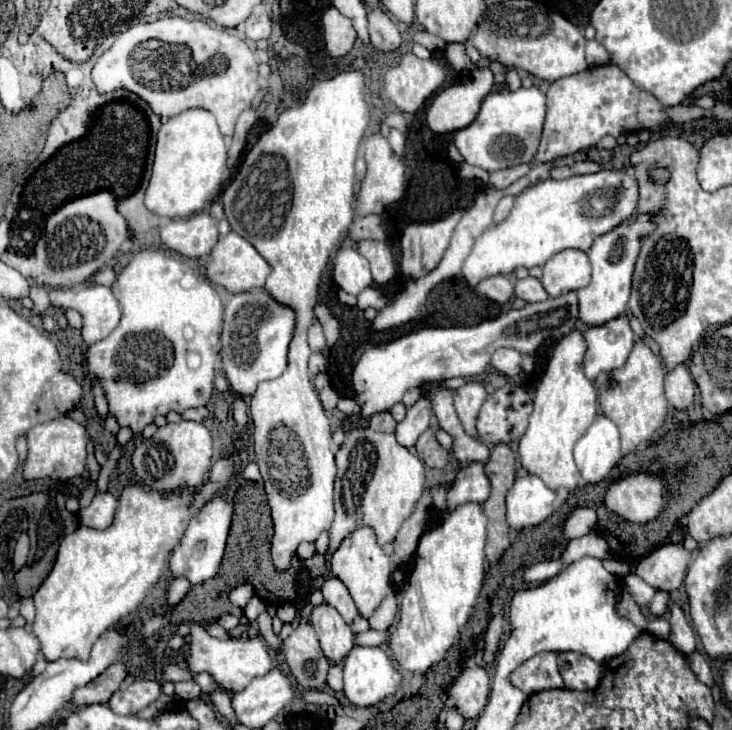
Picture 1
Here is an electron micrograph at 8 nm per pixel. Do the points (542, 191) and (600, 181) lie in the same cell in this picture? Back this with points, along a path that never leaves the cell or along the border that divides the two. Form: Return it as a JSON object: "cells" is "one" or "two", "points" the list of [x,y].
{"cells":"one","points":[[571,186]]}

